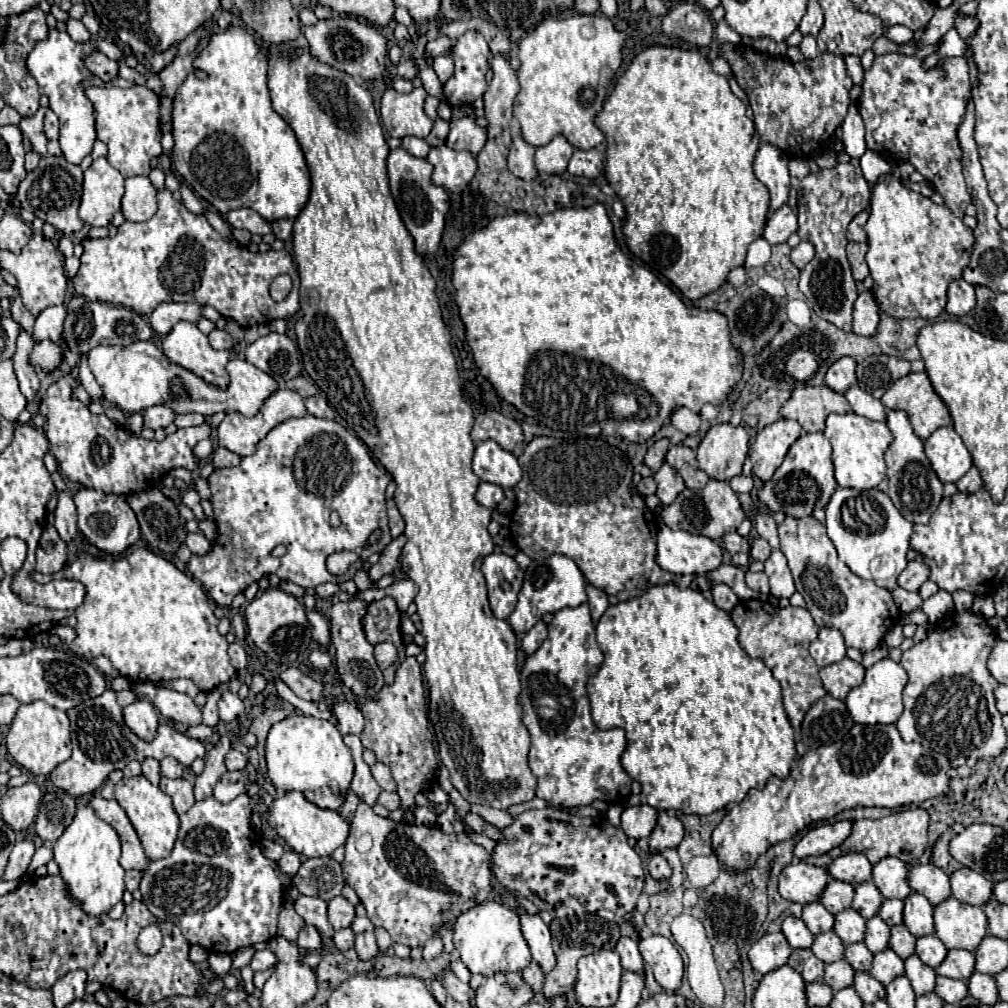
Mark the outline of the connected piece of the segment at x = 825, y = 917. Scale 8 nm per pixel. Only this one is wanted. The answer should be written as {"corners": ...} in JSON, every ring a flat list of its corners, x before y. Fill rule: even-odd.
{"corners":[[814,901,814,903,808,903,804,905,804,911,802,911,802,921,806,923,806,927,810,929,812,935,818,935,818,933,824,933,824,931,830,931,832,925,834,925,834,915,828,913,820,901]]}

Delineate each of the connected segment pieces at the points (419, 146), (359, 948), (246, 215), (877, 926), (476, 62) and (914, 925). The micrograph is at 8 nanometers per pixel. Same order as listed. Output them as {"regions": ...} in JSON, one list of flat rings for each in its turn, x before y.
{"regions":[[[408,137,408,147,406,147,406,151,408,153,412,153,414,157,426,157,428,153,430,153,430,145,424,141,424,139,420,139,420,137]],[[360,933,356,935,356,943,354,943,354,949,358,953,360,959,372,959,374,955,378,955,378,945,376,945,376,939,374,939,374,933]],[[240,207,240,209,232,209,228,215,226,215,226,221,236,227,236,229,248,229,250,233,260,233,260,235,266,235,270,233,270,223,260,217,254,209,248,209,248,207]],[[878,915,870,917,866,921,866,937,864,937,866,947,872,953,878,953,888,947,888,939,890,939,890,927]],[[468,31,458,37,452,49,456,71,444,85,444,95,450,105,456,105,456,101,462,105,472,105,484,95,488,87,486,73,490,69,488,57,488,43,478,31]],[[912,891,906,899,904,899,904,925,906,929,914,935,914,937,922,937,922,935,932,935,934,933,934,921,932,921,932,905,930,901]]]}

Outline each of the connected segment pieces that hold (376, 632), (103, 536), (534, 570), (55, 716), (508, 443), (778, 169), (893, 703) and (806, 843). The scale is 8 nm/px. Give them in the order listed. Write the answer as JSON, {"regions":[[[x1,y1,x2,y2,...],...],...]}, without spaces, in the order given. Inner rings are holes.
{"regions":[[[384,597,380,601,370,603,362,623,364,623,364,633,366,633,368,643,378,645,382,641,390,641,398,649,398,661,384,671,386,683,392,683,392,677,394,677,398,665,406,657,404,655,402,633,400,633,400,611,396,607,396,599,394,597]],[[82,487,74,495,74,503,76,503,76,509,78,509,78,529,98,549,116,555,116,553,122,553,126,547,130,547,132,543,136,543,140,539,140,527,138,527,136,515,122,497]],[[550,555,546,559,532,561,526,567,524,583,518,593,518,603,512,615,508,617,508,623,516,633,526,633,542,619,544,613,556,613,564,607,578,607,586,599,588,597,584,591,584,575,576,567,576,563,564,555]],[[42,699,32,701,28,705,20,705,20,709,18,709,10,729,8,729,8,735,6,735,6,749,8,749,10,757,34,775,40,775,40,773,48,775,60,763,70,759,70,747,68,745,70,745,68,715,64,711,48,705]],[[486,411,475,417,474,429,472,429,472,440,486,441,494,439,504,447,506,451,512,451,516,443,524,441,520,425,512,417,507,417,498,411]],[[762,143,754,157,754,175,770,191,770,209,778,209,786,203,790,191,788,177,788,155,782,149]],[[884,657,882,661,874,663,870,669,866,669,864,683,858,689,852,689,846,697,846,707,850,709,850,715,856,723,874,725,874,723,896,723,896,719,902,715,902,691,908,681,906,671,900,663,892,661,890,657]],[[826,821,810,829,794,847,794,857,802,859,808,855,824,855,832,847,838,847,850,835,850,821]]]}

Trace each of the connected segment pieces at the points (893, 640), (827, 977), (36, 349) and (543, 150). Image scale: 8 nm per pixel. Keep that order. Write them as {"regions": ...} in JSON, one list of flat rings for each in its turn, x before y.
{"regions":[[[896,623,890,631,888,631,888,635,886,635,886,645,888,647,900,647,900,643,902,643,902,639,904,639,904,635,902,635,902,625,900,623]],[[840,959,834,963,828,963,824,969,824,983,828,983,834,991,850,987,854,981,854,969,850,967,848,961]],[[50,339,34,341,32,353,30,353,30,363,34,367,40,367,44,373,52,373,54,369,60,367,62,359,64,359,64,345,54,343]],[[556,135,548,145,536,147,534,155,536,169,544,173,564,173,572,153,574,147,568,143,568,139,564,135]]]}

